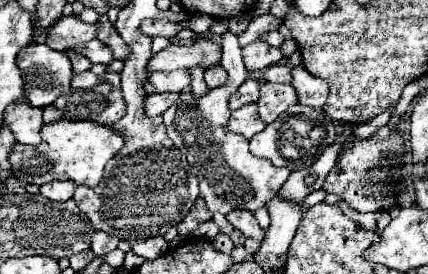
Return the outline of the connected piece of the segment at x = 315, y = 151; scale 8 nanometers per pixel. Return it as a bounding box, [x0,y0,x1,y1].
[250,105,336,171]

